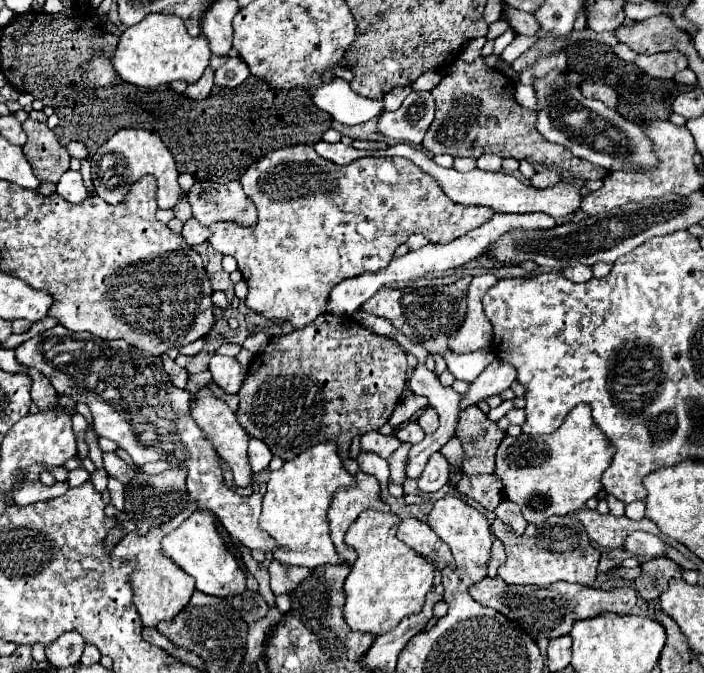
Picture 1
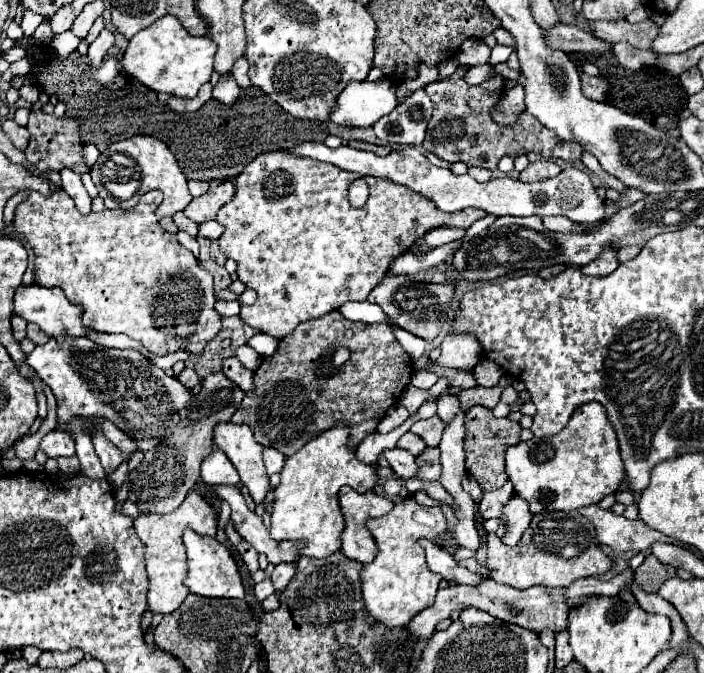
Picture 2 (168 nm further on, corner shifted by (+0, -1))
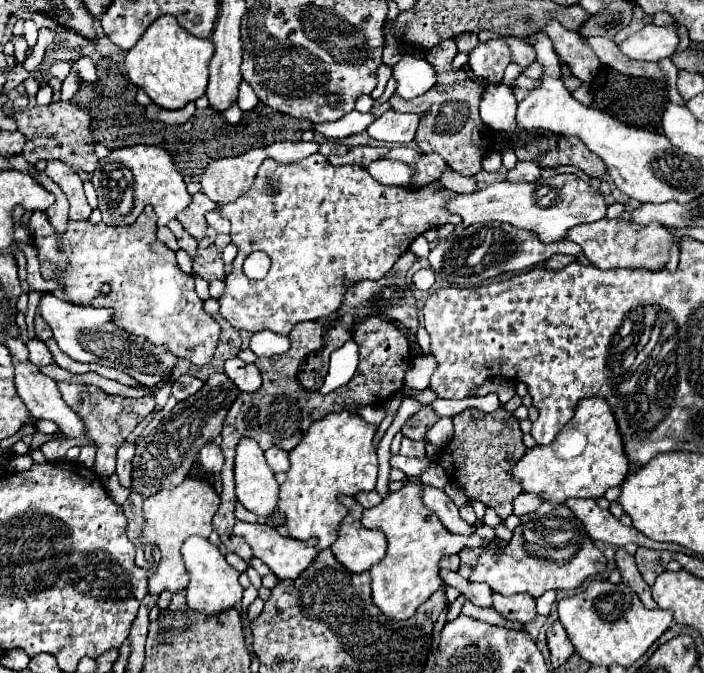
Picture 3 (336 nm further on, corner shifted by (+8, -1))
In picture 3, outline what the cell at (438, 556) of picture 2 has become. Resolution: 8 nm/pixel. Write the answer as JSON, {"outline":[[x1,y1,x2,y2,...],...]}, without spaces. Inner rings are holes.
{"outline":[[440,570,440,578,444,580,444,584,454,586,472,604,482,608,488,608,492,604,492,598,490,598,492,590,484,582,468,582,464,576,460,576,460,572,450,572,450,570]]}

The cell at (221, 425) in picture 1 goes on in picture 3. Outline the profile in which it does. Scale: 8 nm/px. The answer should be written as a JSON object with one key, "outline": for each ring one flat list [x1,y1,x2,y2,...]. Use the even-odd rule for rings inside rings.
{"outline":[[240,438,234,458,236,496,242,506,256,516,268,516,276,510,278,484,274,472,264,462,260,446,252,438]]}

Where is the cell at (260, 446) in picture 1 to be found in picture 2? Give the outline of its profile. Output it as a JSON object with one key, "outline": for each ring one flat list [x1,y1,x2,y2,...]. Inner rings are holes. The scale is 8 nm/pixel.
{"outline":[[264,448,264,464,268,474,274,474,274,472,280,474,284,468,284,462,286,462,286,456,282,452,278,452,276,448]]}

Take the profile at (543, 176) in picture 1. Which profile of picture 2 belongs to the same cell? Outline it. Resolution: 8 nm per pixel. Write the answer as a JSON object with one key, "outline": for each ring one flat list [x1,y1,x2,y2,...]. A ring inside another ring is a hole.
{"outline":[[538,160,528,164,526,170,520,172,520,180,524,182,538,182,538,180,548,180,560,174,560,166,550,162,550,160]]}

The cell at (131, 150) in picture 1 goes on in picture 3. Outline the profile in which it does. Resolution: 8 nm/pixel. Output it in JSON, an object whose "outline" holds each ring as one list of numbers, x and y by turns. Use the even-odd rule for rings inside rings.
{"outline":[[124,146,118,150,112,150,110,156,114,162,122,162,126,168,134,174,134,210,136,216,142,212,144,204,152,204,158,216,158,226,166,226,172,218,176,218,178,212,182,212,188,202,190,194,186,192,186,184,182,176,176,172,170,154,160,146]]}

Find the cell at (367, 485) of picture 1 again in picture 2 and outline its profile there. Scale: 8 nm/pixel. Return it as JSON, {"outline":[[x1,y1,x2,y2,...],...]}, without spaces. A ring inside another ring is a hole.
{"outline":[[352,488,340,490,340,508,346,518,346,530,342,534,342,552,350,560,362,560,362,564,376,558,376,542,372,532,366,528,368,518,378,518,394,508,394,502,370,492,356,492]]}

